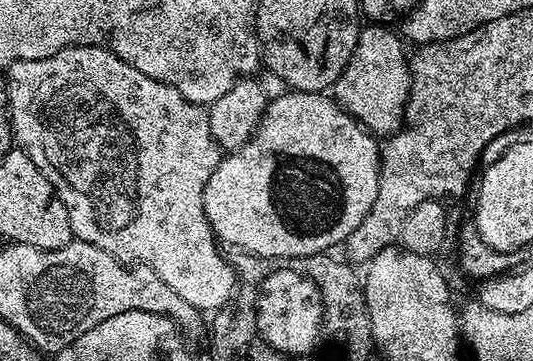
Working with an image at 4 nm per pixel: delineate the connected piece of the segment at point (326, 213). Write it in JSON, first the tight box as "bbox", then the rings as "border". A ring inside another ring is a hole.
{"bbox":[205,90,381,258],"border":[[[288,90],[283,95],[270,101],[263,111],[259,125],[255,127],[255,133],[250,136],[239,148],[228,151],[220,159],[217,170],[209,178],[205,186],[205,214],[211,228],[215,231],[216,237],[224,245],[236,244],[236,249],[244,252],[252,252],[254,256],[270,258],[270,256],[318,256],[331,250],[334,244],[342,245],[365,222],[365,214],[373,206],[379,189],[379,162],[381,159],[381,144],[372,133],[368,132],[359,121],[354,120],[348,112],[339,104],[338,100],[327,94],[317,92],[297,92]]]}

